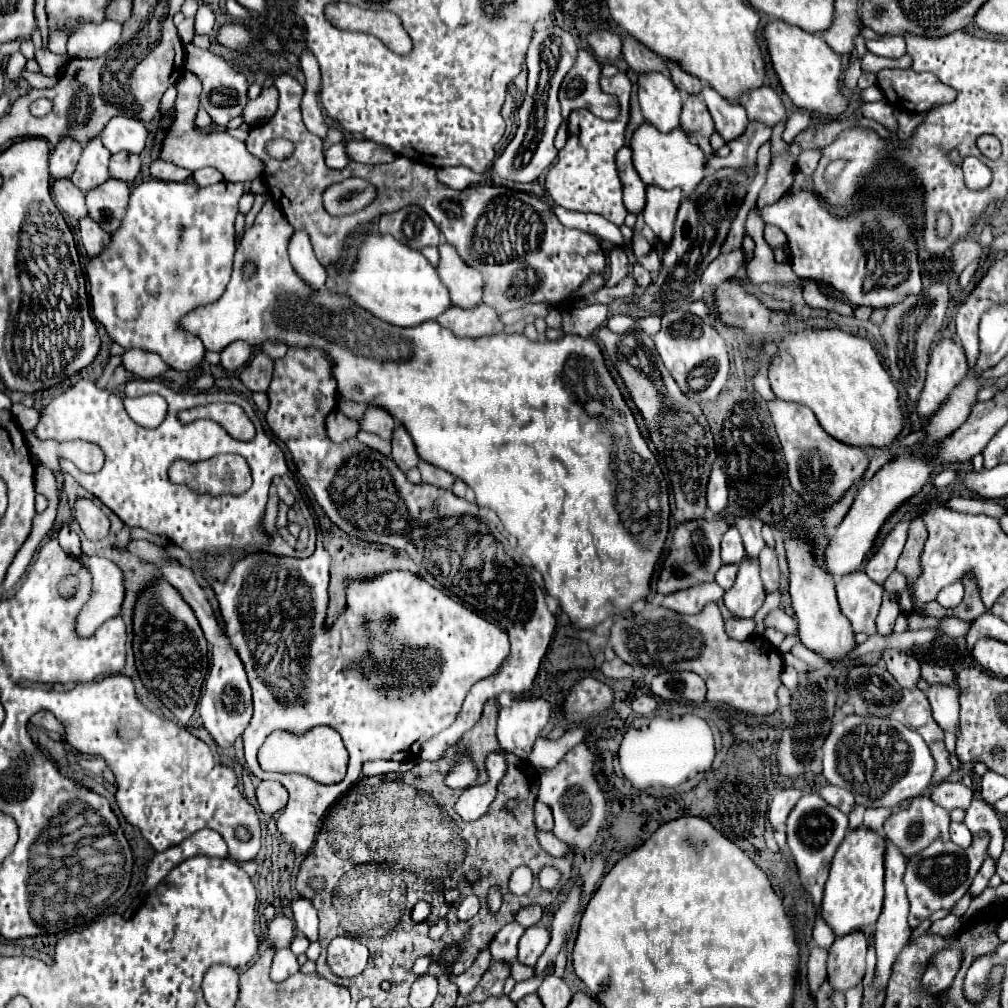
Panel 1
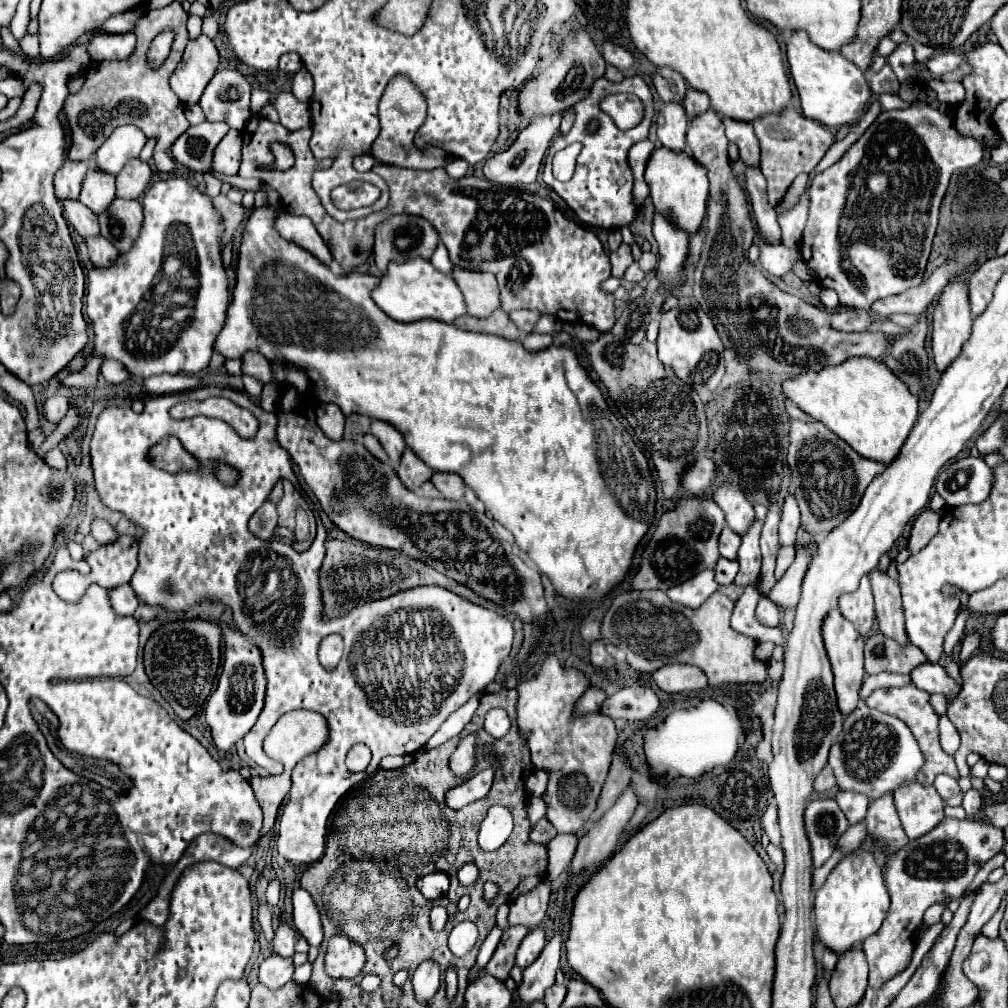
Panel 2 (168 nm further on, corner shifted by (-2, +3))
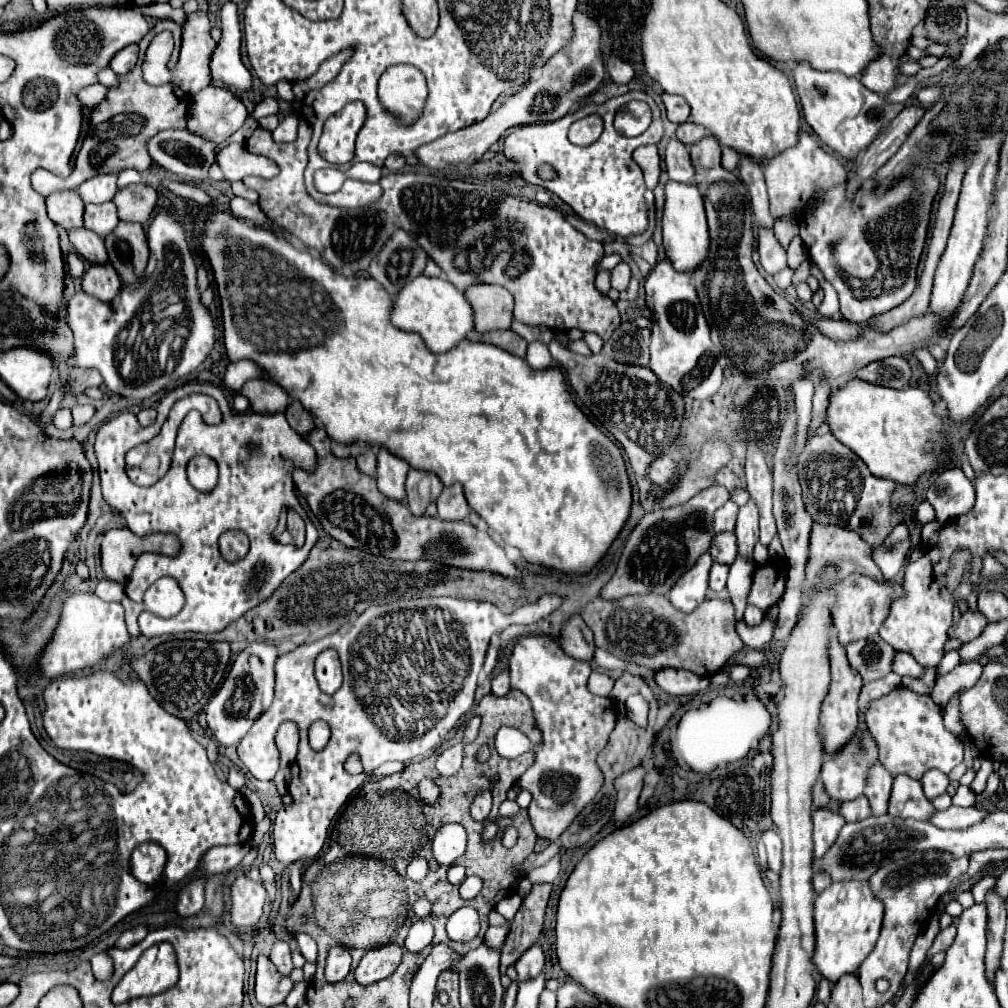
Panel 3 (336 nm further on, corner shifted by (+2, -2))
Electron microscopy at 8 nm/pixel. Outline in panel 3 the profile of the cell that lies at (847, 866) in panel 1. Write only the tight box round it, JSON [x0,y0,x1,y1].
[813,880,885,984]

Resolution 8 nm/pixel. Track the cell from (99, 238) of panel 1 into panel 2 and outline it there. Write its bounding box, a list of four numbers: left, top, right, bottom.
[87,237,119,267]

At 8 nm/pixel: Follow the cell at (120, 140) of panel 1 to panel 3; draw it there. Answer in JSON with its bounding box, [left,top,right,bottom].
[79,172,117,204]

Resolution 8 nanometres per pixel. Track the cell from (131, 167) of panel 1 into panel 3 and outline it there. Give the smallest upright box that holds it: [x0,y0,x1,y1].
[113,184,157,222]

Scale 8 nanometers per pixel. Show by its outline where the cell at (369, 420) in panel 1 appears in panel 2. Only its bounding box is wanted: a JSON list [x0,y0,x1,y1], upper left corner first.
[371,419,405,465]

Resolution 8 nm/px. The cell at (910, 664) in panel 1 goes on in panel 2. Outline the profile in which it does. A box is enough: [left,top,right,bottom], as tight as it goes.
[869,567,907,643]

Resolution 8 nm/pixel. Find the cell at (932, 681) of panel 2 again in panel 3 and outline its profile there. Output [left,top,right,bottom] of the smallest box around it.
[895,652,925,678]

